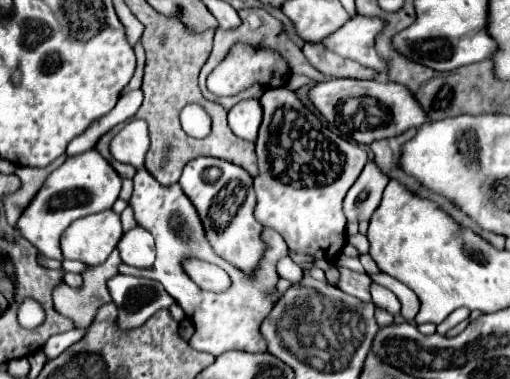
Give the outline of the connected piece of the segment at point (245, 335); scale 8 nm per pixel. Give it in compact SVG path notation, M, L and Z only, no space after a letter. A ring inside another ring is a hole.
M130 120L110 142L110 152L114 158L120 158L120 162L130 164L138 168L134 176L134 192L130 198L130 206L134 210L136 222L146 228L154 240L156 240L156 262L152 268L132 268L128 264L118 266L120 274L132 274L132 276L146 276L156 278L164 290L182 306L186 316L194 324L194 334L188 340L188 344L194 350L208 352L212 356L220 356L228 350L242 350L242 352L264 352L264 338L260 338L260 322L268 316L268 310L272 310L278 294L274 294L274 286L278 282L276 274L276 262L288 254L288 246L284 238L272 230L264 230L264 242L266 242L266 254L260 262L262 272L254 272L252 276L240 274L240 270L232 270L228 262L222 258L216 258L212 254L212 248L208 248L208 242L204 242L204 228L200 226L200 218L192 206L192 202L186 198L182 188L178 184L172 184L168 188L160 186L142 166L144 166L146 152L150 148L148 124L144 120ZM194 256L198 260L212 262L226 270L230 276L230 286L224 292L206 292L198 288L184 272L182 272L182 260Z

